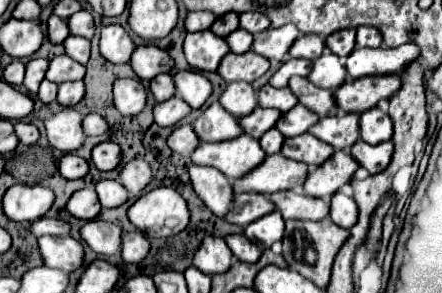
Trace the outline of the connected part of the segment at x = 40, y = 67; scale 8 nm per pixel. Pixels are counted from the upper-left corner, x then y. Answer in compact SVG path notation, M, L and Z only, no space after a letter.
M31 59L31 61L25 65L23 85L25 85L25 89L27 89L31 95L37 95L37 89L39 89L39 83L43 81L43 77L45 77L47 65L49 65L47 59Z

